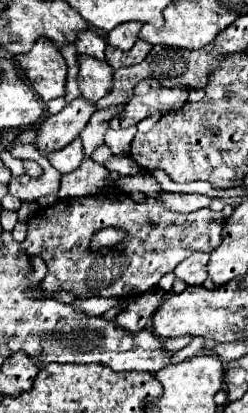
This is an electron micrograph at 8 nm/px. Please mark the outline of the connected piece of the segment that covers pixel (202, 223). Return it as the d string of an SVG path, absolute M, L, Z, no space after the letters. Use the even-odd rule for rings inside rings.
M104 187L88 197L58 201L36 211L28 221L28 235L22 249L30 257L42 257L48 265L48 273L58 277L64 291L74 291L80 299L138 297L154 289L166 273L174 271L174 267L192 253L212 253L222 243L222 213L214 213L212 209L186 215L172 213L152 197L144 203L136 203L126 193L112 193L114 189L118 191L118 187ZM106 227L118 227L126 231L126 237L116 247L108 247L106 253L104 249L92 251L90 241L94 233Z

